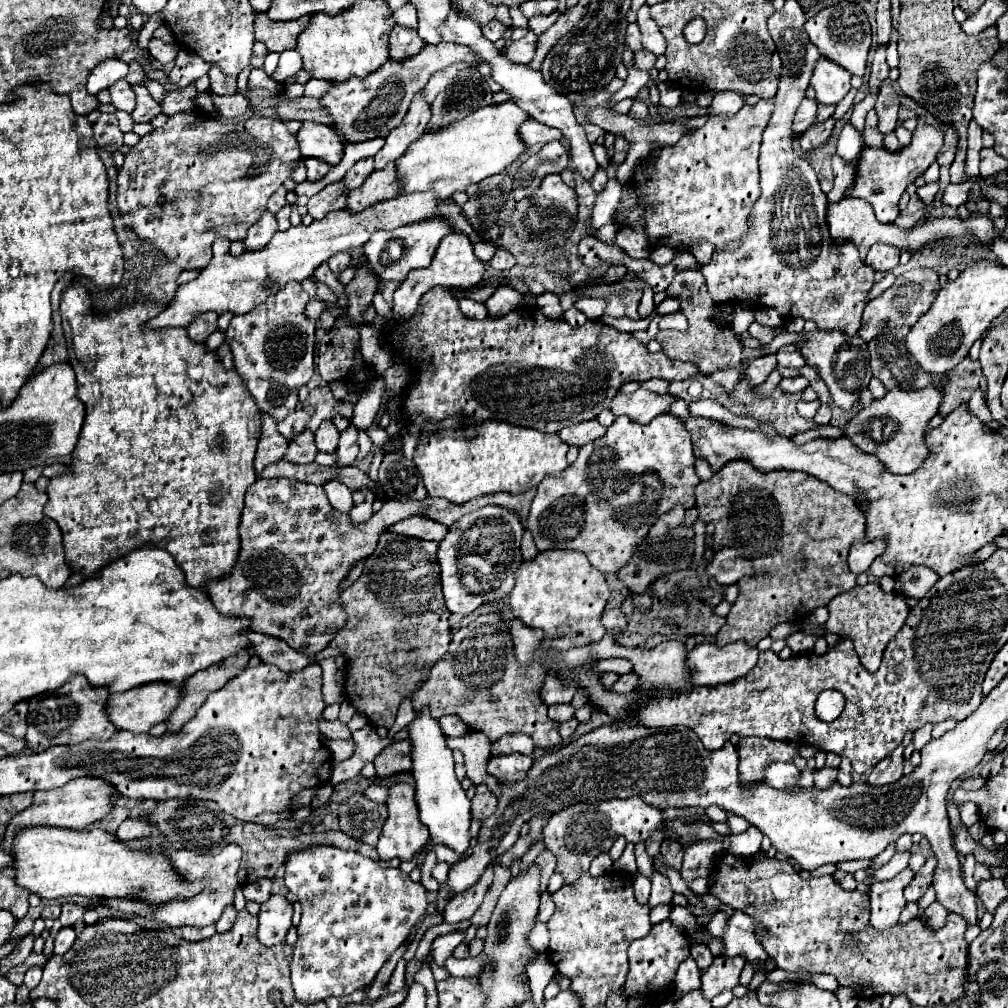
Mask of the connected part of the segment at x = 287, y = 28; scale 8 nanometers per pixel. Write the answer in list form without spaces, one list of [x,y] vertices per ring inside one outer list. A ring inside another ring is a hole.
[[[258,12],[254,20],[254,36],[256,40],[264,42],[270,52],[284,52],[296,46],[296,36],[308,26],[308,20],[310,16],[302,16],[300,20],[274,22],[268,20],[264,12]]]

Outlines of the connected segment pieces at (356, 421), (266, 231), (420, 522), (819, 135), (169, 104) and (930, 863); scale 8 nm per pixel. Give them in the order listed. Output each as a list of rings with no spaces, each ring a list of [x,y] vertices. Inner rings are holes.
[[[378,376],[372,386],[368,390],[362,392],[360,400],[354,406],[354,414],[352,414],[352,424],[358,430],[368,430],[376,418],[378,412],[378,402],[382,400],[382,392],[384,392],[384,380],[382,376]]]
[[[264,212],[264,216],[256,222],[256,226],[252,226],[248,230],[248,236],[246,236],[246,250],[254,250],[254,248],[264,248],[270,238],[274,236],[274,232],[278,230],[278,222],[276,222],[276,216],[272,212]]]
[[[412,516],[406,520],[396,522],[396,526],[392,524],[386,532],[394,532],[394,534],[406,534],[406,536],[414,536],[420,540],[442,540],[446,526],[442,526],[440,522],[432,522],[428,518],[420,518],[420,516]]]
[[[828,118],[828,120],[824,120],[824,122],[820,122],[820,124],[812,124],[808,130],[804,130],[804,132],[798,136],[800,148],[802,148],[804,152],[808,152],[808,150],[812,150],[812,148],[818,148],[820,144],[824,144],[824,142],[828,140],[832,128],[834,128],[834,118]]]
[[[190,84],[188,88],[184,88],[182,92],[168,92],[164,96],[164,100],[160,102],[160,108],[162,108],[162,114],[166,116],[172,116],[180,110],[196,110],[192,108],[192,96],[196,96],[196,88],[194,84]]]
[[[930,856],[924,866],[916,872],[916,876],[912,878],[912,882],[904,888],[904,898],[908,902],[918,902],[918,898],[926,892],[926,888],[932,884],[932,874],[934,874],[934,868],[936,868],[936,858]]]

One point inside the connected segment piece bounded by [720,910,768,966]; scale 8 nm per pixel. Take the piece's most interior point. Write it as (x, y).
(737, 939)

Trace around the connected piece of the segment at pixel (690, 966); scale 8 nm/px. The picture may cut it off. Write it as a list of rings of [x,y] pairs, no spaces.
[[[686,958],[676,974],[676,994],[684,996],[684,992],[690,992],[692,988],[700,988],[700,970],[694,958]]]

